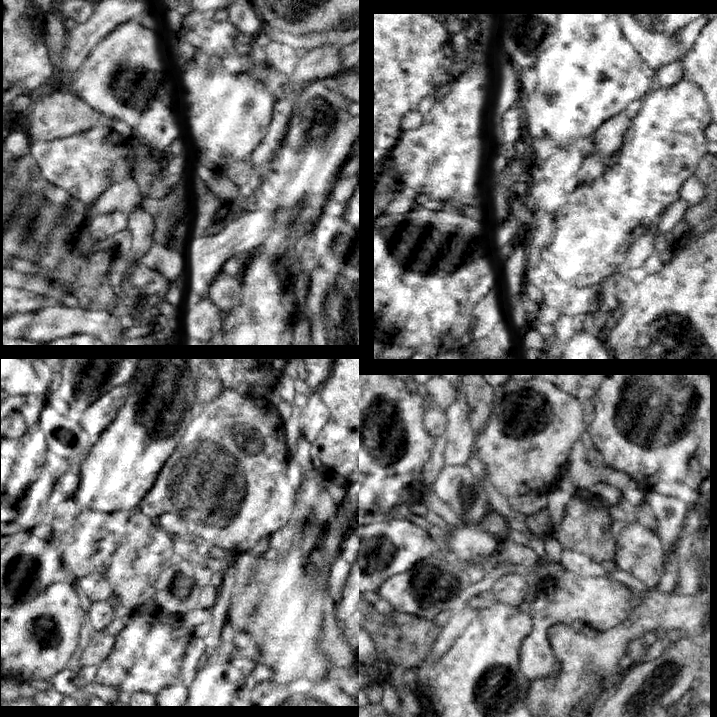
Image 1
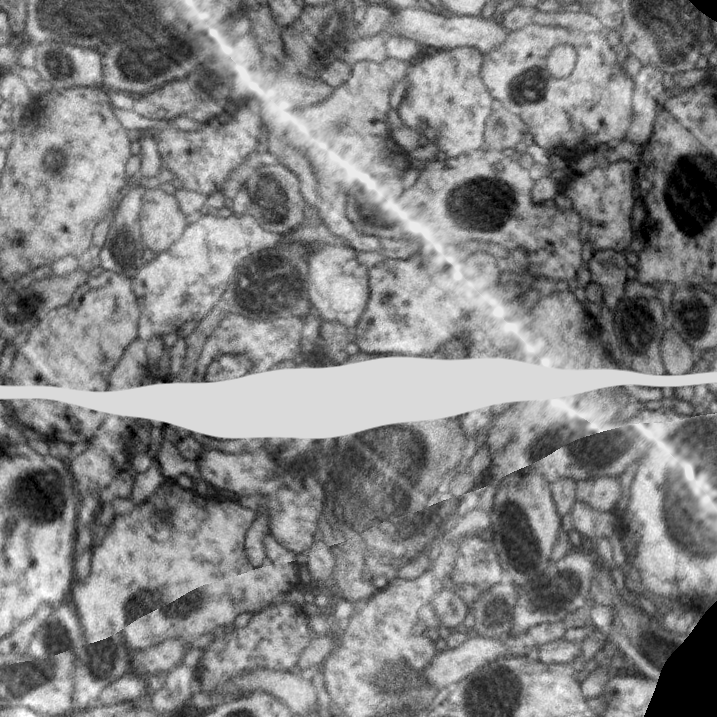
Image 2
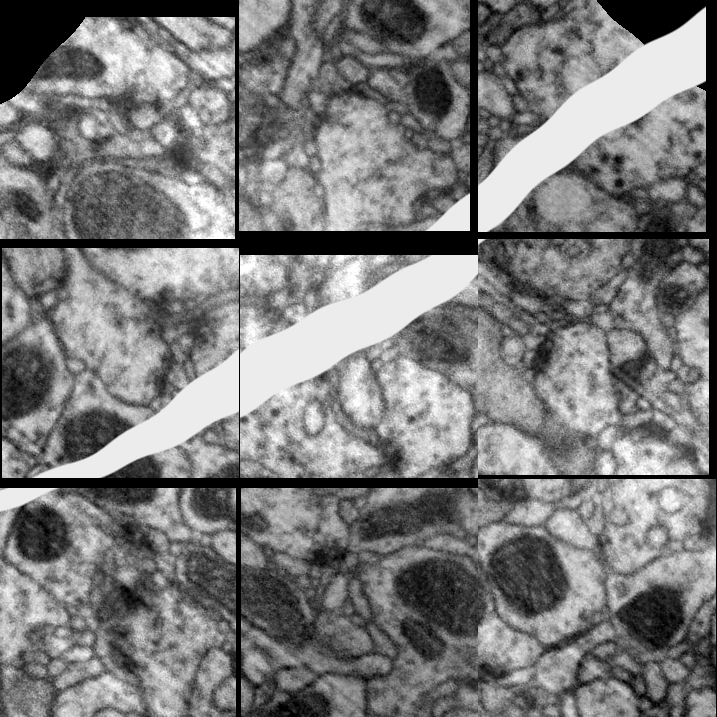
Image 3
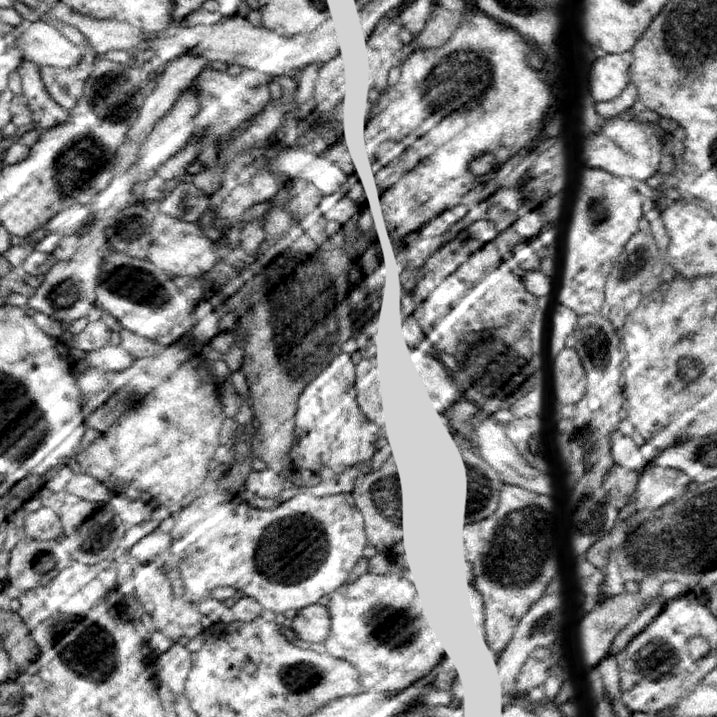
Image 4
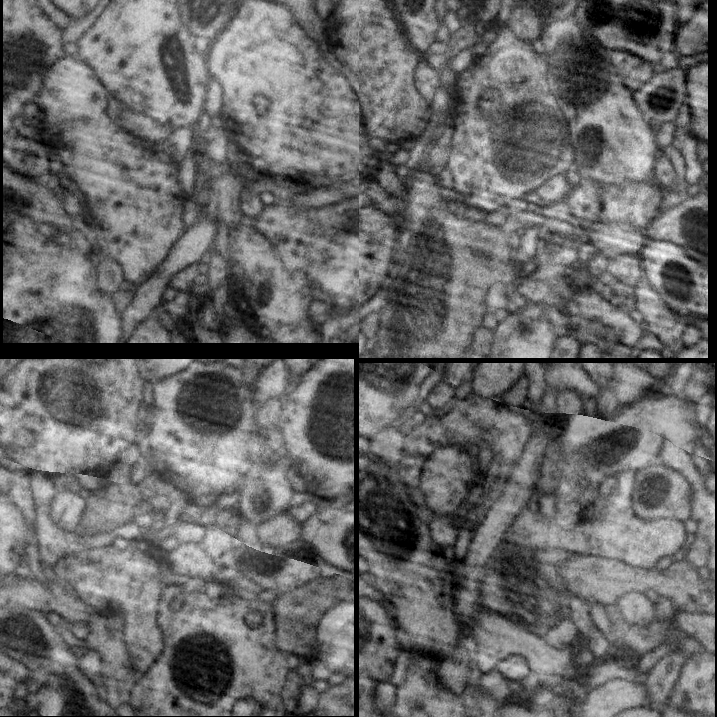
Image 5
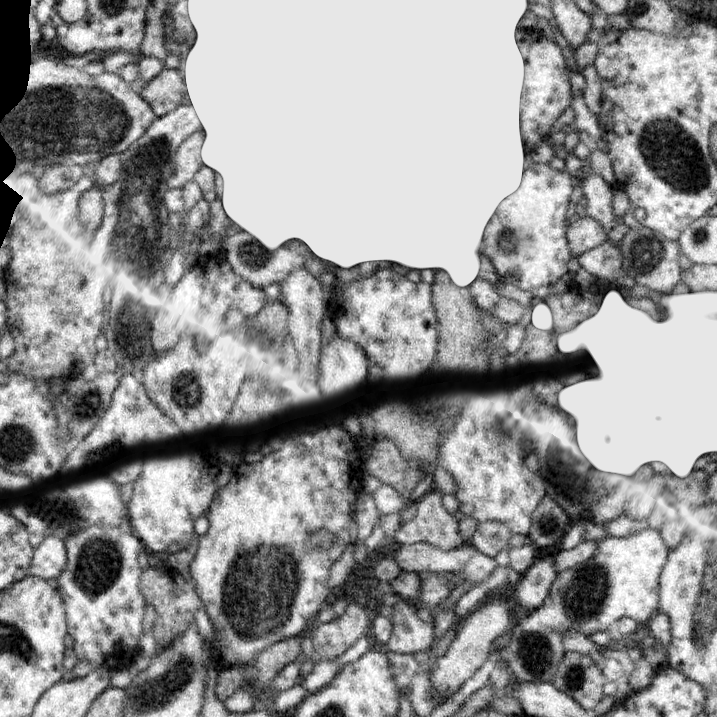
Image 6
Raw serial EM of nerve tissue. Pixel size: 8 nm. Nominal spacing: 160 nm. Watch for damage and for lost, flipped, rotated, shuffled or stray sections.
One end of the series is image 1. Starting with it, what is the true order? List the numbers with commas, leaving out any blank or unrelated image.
1, 5, 2, 4, 6, 3

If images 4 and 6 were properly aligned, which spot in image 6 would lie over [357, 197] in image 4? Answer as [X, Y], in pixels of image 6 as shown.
[344, 492]

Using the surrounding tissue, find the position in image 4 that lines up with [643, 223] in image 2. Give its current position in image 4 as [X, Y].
[133, 609]

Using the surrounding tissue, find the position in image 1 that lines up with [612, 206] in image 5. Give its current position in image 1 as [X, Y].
[117, 548]

